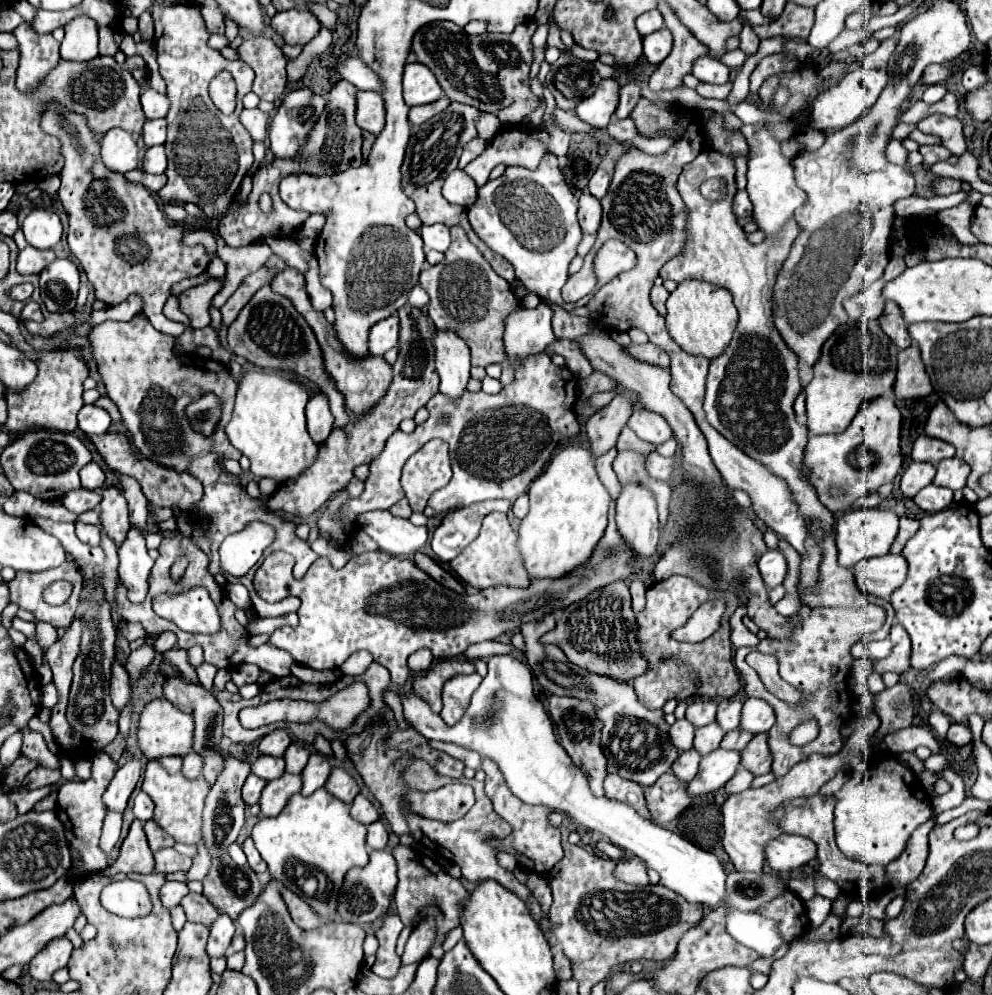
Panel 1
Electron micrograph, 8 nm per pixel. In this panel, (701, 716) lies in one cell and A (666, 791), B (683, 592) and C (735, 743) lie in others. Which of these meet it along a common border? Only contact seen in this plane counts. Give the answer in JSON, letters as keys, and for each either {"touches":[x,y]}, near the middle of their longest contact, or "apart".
{"A":"apart","B":{"touches":[702,697]},"C":"apart"}

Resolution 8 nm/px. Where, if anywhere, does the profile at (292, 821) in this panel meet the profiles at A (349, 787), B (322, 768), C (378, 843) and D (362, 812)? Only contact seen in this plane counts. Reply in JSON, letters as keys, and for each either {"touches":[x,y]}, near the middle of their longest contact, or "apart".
{"A":{"touches":[335,797]},"B":{"touches":[312,792]},"C":{"touches":[365,838]},"D":{"touches":[356,819]}}

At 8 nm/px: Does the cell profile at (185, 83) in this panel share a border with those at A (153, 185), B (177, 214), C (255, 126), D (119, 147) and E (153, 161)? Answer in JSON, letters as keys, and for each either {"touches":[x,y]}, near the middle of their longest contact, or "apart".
{"A":{"touches":[164,184]},"B":{"touches":[171,203]},"C":{"touches":[244,126]},"D":"apart","E":{"touches":[166,158]}}

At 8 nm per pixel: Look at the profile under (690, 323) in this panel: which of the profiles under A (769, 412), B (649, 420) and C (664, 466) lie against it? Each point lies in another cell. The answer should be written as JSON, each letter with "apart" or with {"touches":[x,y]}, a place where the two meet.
{"A":{"touches":[732,301]},"B":"apart","C":"apart"}

